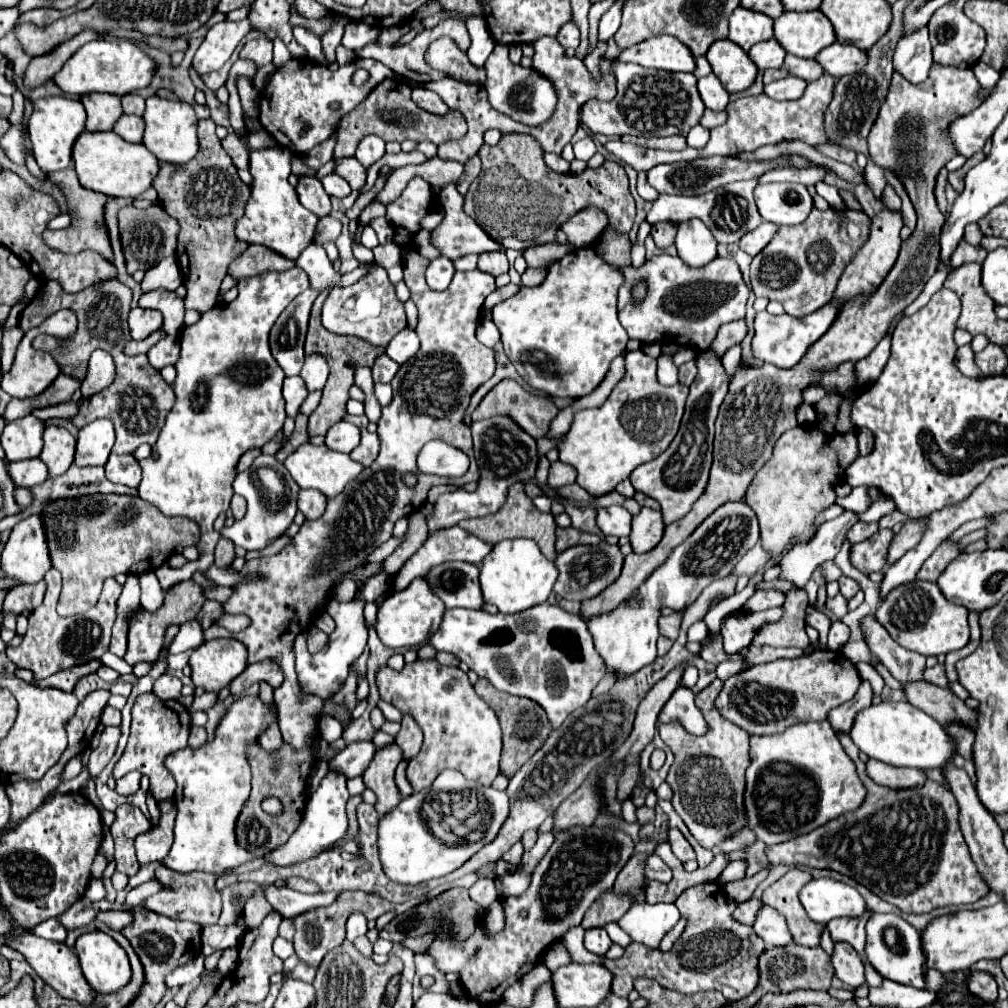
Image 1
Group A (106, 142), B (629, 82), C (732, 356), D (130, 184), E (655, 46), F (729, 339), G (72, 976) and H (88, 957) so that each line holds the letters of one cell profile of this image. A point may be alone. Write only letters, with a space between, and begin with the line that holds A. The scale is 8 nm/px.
A D
B
C
E
F
G
H

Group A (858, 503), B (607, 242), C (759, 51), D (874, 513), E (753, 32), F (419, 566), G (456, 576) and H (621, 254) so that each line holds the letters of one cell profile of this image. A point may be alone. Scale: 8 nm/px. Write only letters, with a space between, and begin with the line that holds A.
A
B H
C
D
E
F
G

